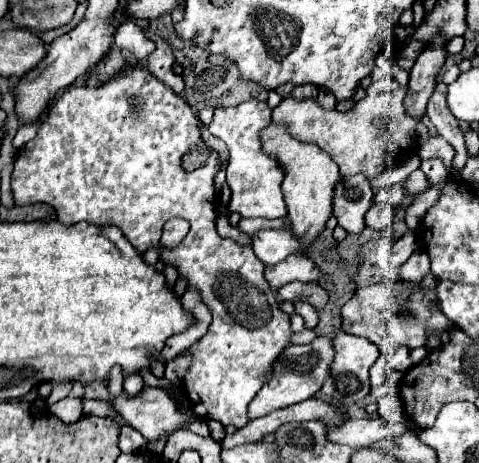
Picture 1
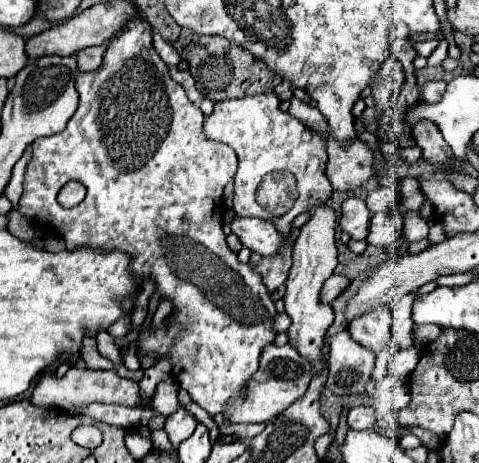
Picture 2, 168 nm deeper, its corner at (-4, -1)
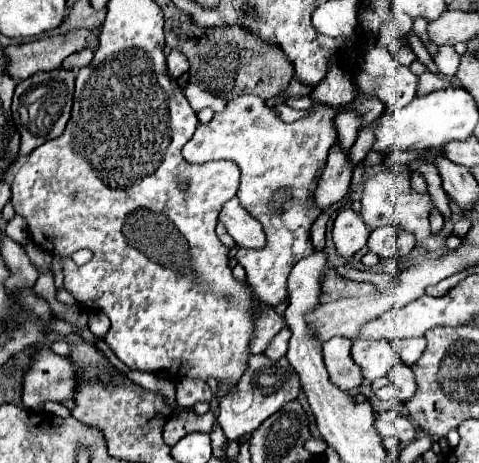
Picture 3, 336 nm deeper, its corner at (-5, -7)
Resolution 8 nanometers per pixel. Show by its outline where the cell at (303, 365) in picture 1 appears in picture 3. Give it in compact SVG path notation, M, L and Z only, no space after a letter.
M250 355L248 367L242 379L238 381L234 393L220 399L218 423L224 429L224 435L230 441L234 441L246 433L256 431L262 421L266 421L272 413L276 413L284 403L296 399L300 391L302 391L302 385L298 383L298 375L294 375L294 369L290 367L286 357L272 361L272 359L266 359L266 355Z

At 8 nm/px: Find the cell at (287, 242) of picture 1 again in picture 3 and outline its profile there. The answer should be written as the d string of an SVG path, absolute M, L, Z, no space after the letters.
M232 197L226 201L218 213L218 221L226 227L226 231L234 237L238 247L246 249L262 249L266 243L262 223L254 219L238 201L238 197Z

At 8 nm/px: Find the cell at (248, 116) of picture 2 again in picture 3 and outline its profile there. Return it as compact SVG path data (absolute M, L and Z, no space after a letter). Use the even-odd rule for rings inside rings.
M242 95L230 101L222 113L216 113L210 123L198 123L194 137L182 149L182 155L189 163L203 164L220 159L232 159L238 163L238 199L244 209L262 223L266 245L262 249L239 248L236 261L246 269L252 291L272 307L288 297L286 279L290 269L314 251L310 227L320 211L314 207L312 193L326 165L328 151L338 139L334 125L336 115L338 109L316 101L310 115L294 123L284 123L276 117L272 107L264 105L262 99ZM278 189L290 193L290 199L282 203L282 207L272 205Z

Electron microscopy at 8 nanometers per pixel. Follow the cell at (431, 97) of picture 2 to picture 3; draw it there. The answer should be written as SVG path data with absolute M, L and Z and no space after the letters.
M426 71L426 73L418 75L418 95L426 95L426 93L432 93L436 89L444 89L444 87L448 87L448 83L450 81L446 77L440 77L436 73Z

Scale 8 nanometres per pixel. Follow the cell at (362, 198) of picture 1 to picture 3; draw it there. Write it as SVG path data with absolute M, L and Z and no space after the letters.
M342 209L338 217L334 219L332 239L334 239L338 255L344 259L352 259L366 245L368 235L370 231L366 223L352 209Z

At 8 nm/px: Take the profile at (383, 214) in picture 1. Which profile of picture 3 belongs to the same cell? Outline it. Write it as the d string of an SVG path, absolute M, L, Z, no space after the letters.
M380 227L370 233L368 247L378 257L404 257L416 245L412 233L406 233L398 227Z

